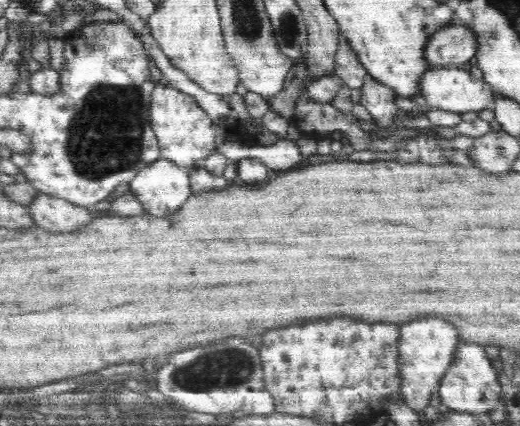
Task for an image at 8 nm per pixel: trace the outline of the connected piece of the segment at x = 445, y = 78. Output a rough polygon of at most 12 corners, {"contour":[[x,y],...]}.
{"contour":[[459,66],[419,81],[422,108],[457,114],[492,110],[483,79]]}

